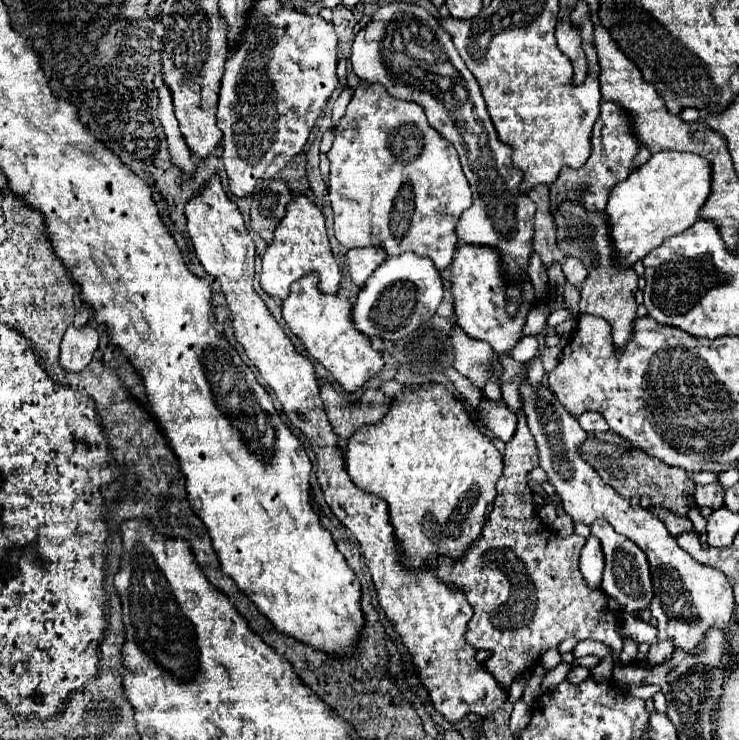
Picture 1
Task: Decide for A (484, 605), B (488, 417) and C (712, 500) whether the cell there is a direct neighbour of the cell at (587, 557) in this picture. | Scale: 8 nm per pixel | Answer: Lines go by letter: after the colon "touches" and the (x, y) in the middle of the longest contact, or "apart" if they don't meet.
A: touches (580, 569)
B: apart
C: apart

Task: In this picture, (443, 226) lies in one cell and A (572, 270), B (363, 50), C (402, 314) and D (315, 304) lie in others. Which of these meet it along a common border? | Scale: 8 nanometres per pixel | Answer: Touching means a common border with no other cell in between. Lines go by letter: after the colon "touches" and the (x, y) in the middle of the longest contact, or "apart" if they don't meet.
A: apart
B: touches (443, 137)
C: touches (418, 256)
D: apart

